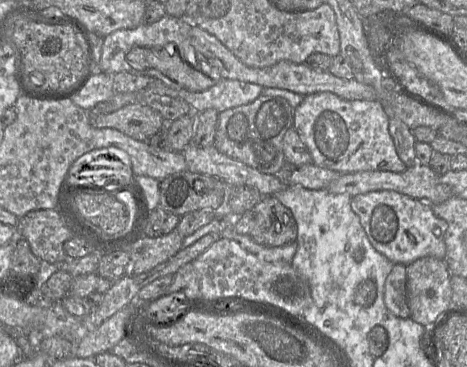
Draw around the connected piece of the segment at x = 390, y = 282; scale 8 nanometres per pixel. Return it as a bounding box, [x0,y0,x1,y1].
[384,264,410,318]

